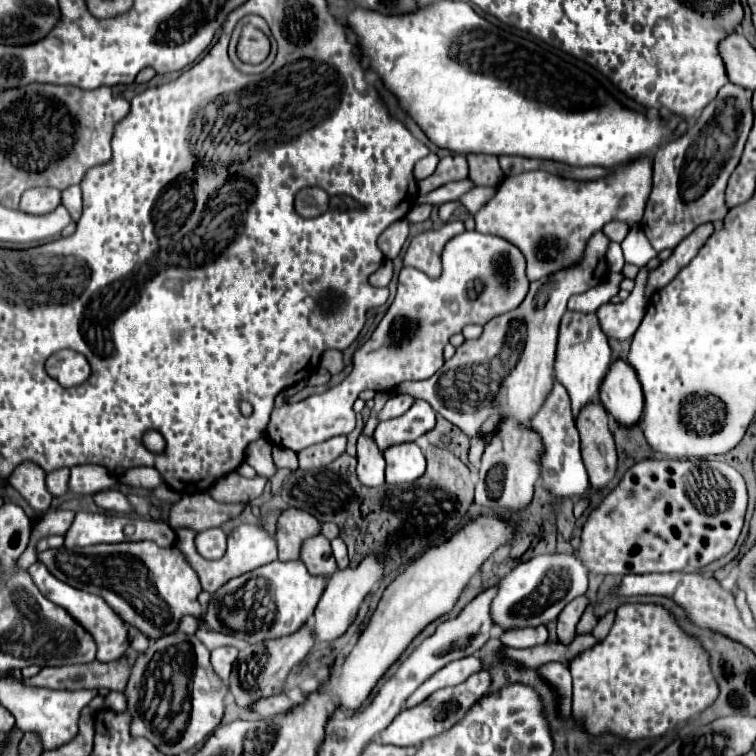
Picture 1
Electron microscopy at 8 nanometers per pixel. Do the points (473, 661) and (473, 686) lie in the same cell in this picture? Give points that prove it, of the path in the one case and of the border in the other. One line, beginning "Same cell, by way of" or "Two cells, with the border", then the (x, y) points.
Two cells, with the border (404, 707), (410, 708), (419, 705), (424, 699), (432, 695), (434, 691), (444, 687), (459, 685), (466, 681), (468, 677), (483, 670)

